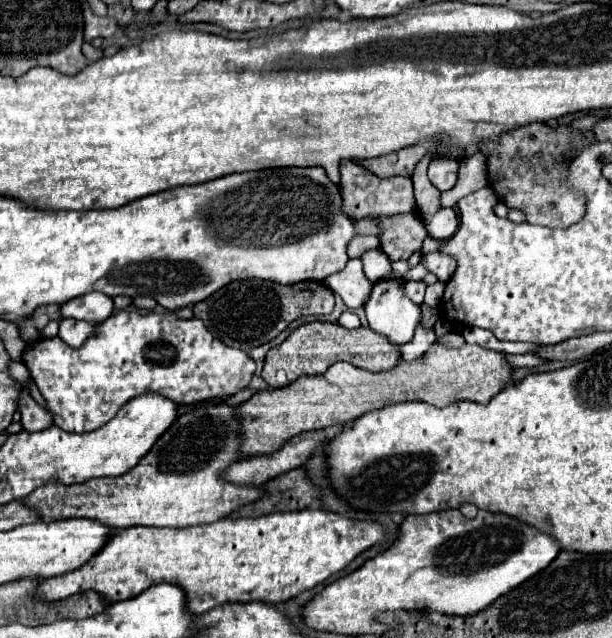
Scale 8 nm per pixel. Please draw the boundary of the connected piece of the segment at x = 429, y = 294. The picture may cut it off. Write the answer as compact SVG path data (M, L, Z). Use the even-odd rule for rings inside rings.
M437 282L437 284L433 284L433 286L427 286L427 292L425 292L425 304L431 306L431 308L439 306L441 296L443 296L443 288L445 288L443 282Z

